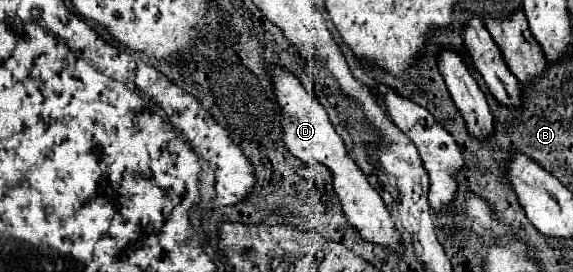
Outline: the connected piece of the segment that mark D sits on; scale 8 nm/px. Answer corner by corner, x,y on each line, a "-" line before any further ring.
277,67
277,69
271,69
271,75
273,75
273,91
277,95
279,105
283,107
283,141
285,141
287,149
305,163
315,159
315,161
325,163
331,169
333,187
335,187
335,193
337,193
337,197
341,201
345,217
347,217
349,225
353,225
361,233
363,239
385,245
385,247
389,247
393,251
399,251
401,237
393,227
391,215
385,209
383,199
367,183
367,177
355,165
355,161
347,155
343,139
335,133
331,121
327,119
325,109
319,105
317,99
309,99
309,95
301,87
299,79
293,77
289,71
283,71
283,69

